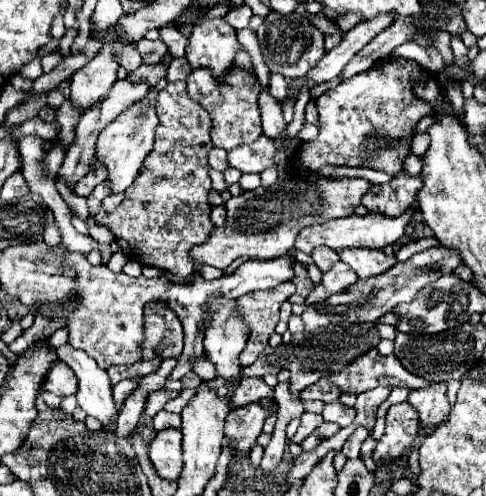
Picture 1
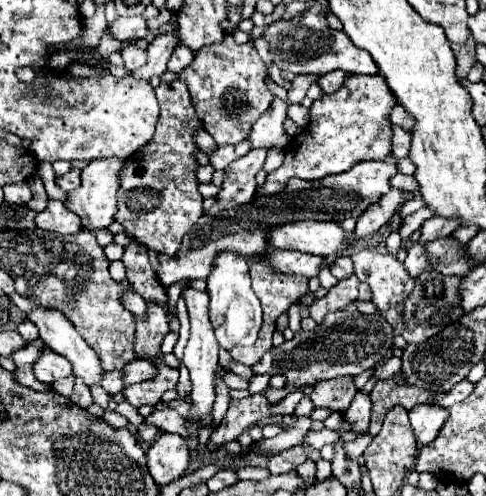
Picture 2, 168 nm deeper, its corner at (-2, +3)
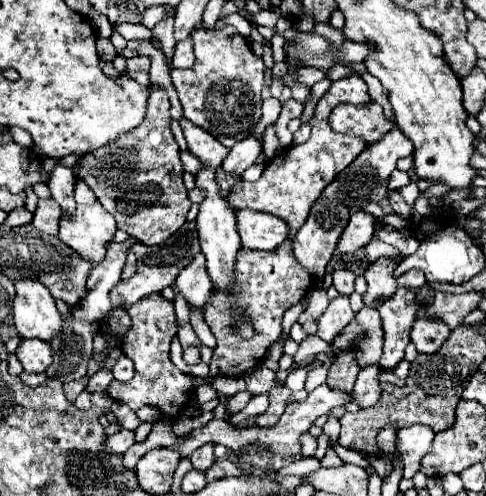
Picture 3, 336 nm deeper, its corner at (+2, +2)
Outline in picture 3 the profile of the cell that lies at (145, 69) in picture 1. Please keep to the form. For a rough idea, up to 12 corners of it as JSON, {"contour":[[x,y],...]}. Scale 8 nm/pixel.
{"contour":[[192,39],[174,47],[172,65],[188,69],[194,63]]}

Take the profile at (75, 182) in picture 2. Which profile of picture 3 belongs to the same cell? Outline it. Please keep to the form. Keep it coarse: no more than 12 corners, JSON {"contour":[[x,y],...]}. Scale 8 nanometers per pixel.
{"contour":[[60,163],[48,179],[52,199],[74,213],[76,175]]}

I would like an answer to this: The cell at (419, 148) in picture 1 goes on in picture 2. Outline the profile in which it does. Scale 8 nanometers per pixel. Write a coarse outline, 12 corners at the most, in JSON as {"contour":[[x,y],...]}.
{"contour":[[392,124],[392,154],[408,156],[412,134]]}

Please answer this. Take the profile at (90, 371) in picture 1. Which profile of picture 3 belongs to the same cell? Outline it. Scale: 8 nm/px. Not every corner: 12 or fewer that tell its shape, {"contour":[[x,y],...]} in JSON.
{"contour":[[16,281],[14,325],[52,341],[62,315],[48,287]]}

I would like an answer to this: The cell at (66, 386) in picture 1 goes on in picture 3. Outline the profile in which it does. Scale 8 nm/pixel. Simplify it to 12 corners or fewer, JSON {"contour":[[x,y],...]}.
{"contour":[[24,339],[16,357],[26,373],[44,373],[52,345]]}

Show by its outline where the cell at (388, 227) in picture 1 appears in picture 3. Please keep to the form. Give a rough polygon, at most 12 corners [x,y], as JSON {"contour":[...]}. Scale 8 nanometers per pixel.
{"contour":[[242,209],[236,223],[242,247],[276,249],[290,225],[272,213]]}

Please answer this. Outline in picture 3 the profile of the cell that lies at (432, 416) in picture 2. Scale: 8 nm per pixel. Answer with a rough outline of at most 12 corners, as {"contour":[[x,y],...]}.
{"contour":[[424,425],[400,429],[404,479],[414,477],[430,451],[434,431]]}

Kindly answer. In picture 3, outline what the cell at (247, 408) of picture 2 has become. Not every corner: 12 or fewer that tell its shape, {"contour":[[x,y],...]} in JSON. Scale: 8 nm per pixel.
{"contour":[[202,445],[190,455],[196,469],[206,471],[214,463],[214,445]]}

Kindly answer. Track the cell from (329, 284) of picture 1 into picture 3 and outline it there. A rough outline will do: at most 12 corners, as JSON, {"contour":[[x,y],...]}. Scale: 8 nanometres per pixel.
{"contour":[[348,295],[320,315],[316,335],[330,343],[352,319]]}

